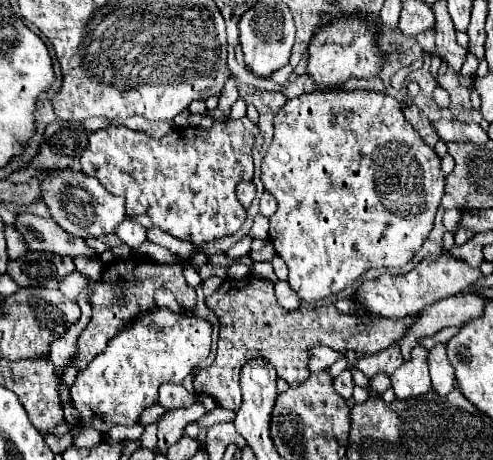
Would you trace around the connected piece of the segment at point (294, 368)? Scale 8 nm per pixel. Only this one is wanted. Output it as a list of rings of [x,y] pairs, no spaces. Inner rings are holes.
[[[244,277],[240,281],[224,281],[222,287],[206,299],[206,305],[212,307],[220,319],[220,339],[216,359],[210,367],[202,369],[194,377],[196,393],[204,393],[214,397],[214,401],[226,409],[238,411],[242,403],[242,395],[238,389],[238,371],[240,367],[256,355],[268,359],[282,379],[288,381],[290,387],[300,385],[310,373],[306,369],[308,349],[314,345],[336,347],[338,351],[356,351],[358,355],[374,355],[386,347],[390,347],[412,323],[412,317],[394,321],[380,319],[364,321],[364,325],[350,313],[342,315],[334,305],[322,305],[316,309],[296,309],[284,311],[274,297],[272,283],[256,277]]]

